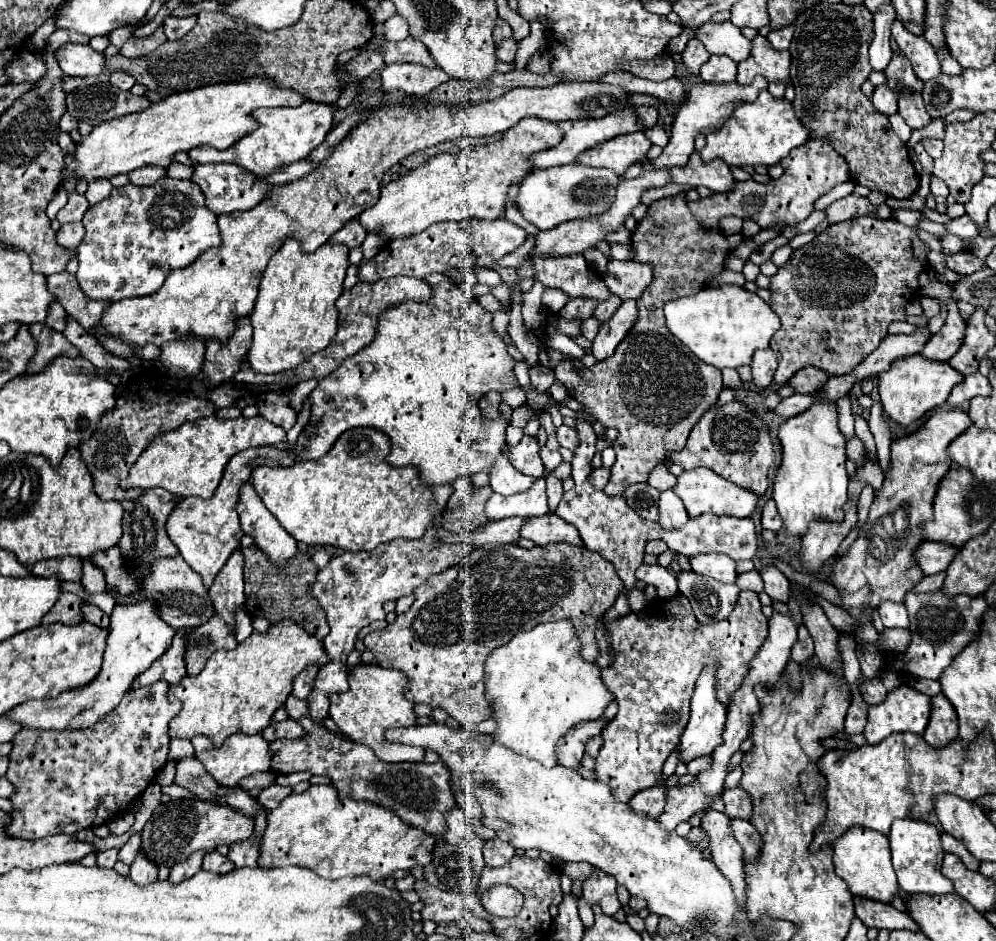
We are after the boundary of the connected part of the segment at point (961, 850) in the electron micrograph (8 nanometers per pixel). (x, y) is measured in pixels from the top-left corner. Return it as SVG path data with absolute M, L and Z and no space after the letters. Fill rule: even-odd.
M942 833L942 849L944 849L944 853L958 855L962 859L962 863L968 869L972 869L972 871L976 871L978 865L980 865L980 861L978 859L972 859L972 855L966 851L966 847L958 839L954 839L952 835L948 835L948 833Z

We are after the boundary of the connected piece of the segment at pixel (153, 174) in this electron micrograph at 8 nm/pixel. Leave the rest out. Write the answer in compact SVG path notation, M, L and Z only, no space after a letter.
M138 167L136 171L130 171L128 177L130 177L130 183L134 185L154 185L158 179L162 179L166 175L166 169L164 167Z

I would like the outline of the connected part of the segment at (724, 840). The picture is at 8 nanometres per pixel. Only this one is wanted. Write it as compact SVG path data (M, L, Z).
M706 809L706 813L702 815L702 829L708 835L706 849L712 853L714 863L720 867L720 871L724 871L724 875L728 875L736 891L736 899L744 901L746 881L744 881L744 865L742 865L742 847L732 835L730 819L724 813Z

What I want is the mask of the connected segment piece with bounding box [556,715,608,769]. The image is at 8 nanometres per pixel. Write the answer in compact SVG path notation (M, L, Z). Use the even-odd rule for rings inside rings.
M602 715L598 719L590 719L590 721L582 721L576 727L572 727L566 737L560 741L558 747L558 763L564 767L578 767L580 759L584 755L584 743L588 741L588 737L600 735L600 731L604 729L604 725L608 723L608 719Z

